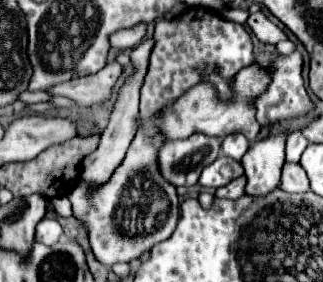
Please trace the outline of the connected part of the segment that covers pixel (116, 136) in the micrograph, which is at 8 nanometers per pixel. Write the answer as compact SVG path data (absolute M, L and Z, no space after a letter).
M146 38L130 54L130 60L132 60L132 66L134 66L134 74L126 80L126 84L118 92L118 98L116 98L110 122L108 122L106 130L102 132L98 150L92 152L90 156L86 156L84 162L82 162L82 168L80 168L80 178L88 184L88 188L98 188L100 182L106 182L106 178L110 178L114 174L114 170L118 168L118 164L126 156L126 150L128 150L128 146L130 146L130 142L132 142L132 138L136 134L136 116L138 116L140 86L144 84L144 76L146 76L146 70L148 70L148 58L150 58L152 48L154 48L154 38Z

